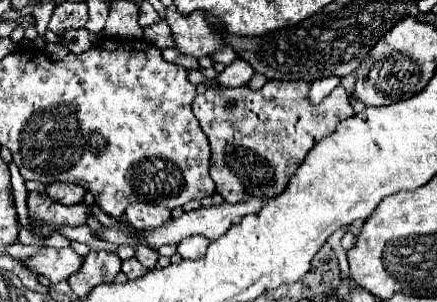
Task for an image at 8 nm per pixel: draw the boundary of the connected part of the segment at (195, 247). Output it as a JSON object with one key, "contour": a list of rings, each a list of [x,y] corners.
{"contour":[[[188,237],[188,241],[182,241],[176,249],[176,253],[182,259],[200,259],[204,257],[210,241],[204,241],[204,237]]]}

